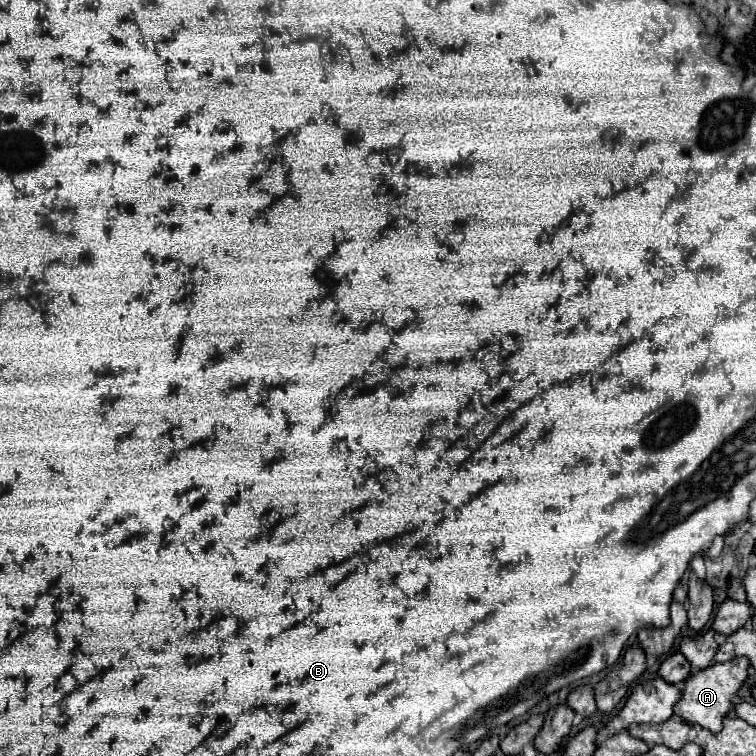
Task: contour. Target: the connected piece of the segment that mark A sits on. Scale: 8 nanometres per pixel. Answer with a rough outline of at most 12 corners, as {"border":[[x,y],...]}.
{"border":[[738,657],[692,673],[676,715],[720,733],[748,679]]}

